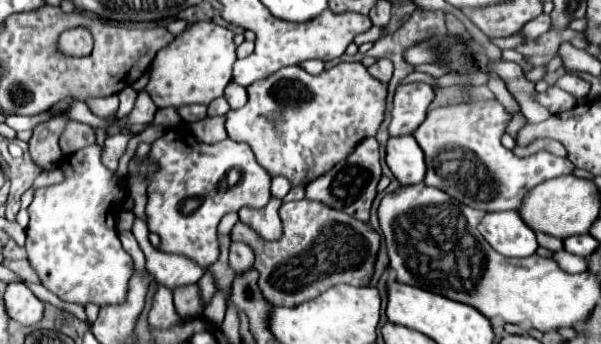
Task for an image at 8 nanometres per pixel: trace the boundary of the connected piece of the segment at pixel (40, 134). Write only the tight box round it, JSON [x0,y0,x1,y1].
[29,116,69,170]

